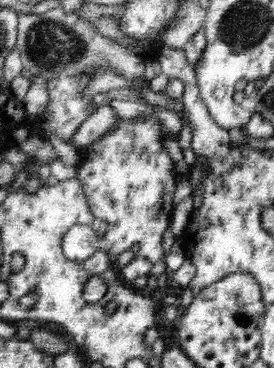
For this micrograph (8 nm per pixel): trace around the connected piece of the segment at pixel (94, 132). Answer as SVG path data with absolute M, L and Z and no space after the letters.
M109 104L101 105L83 122L78 131L72 135L70 144L79 147L80 150L84 146L92 145L96 139L108 135L110 131L117 128L117 117L112 106Z

